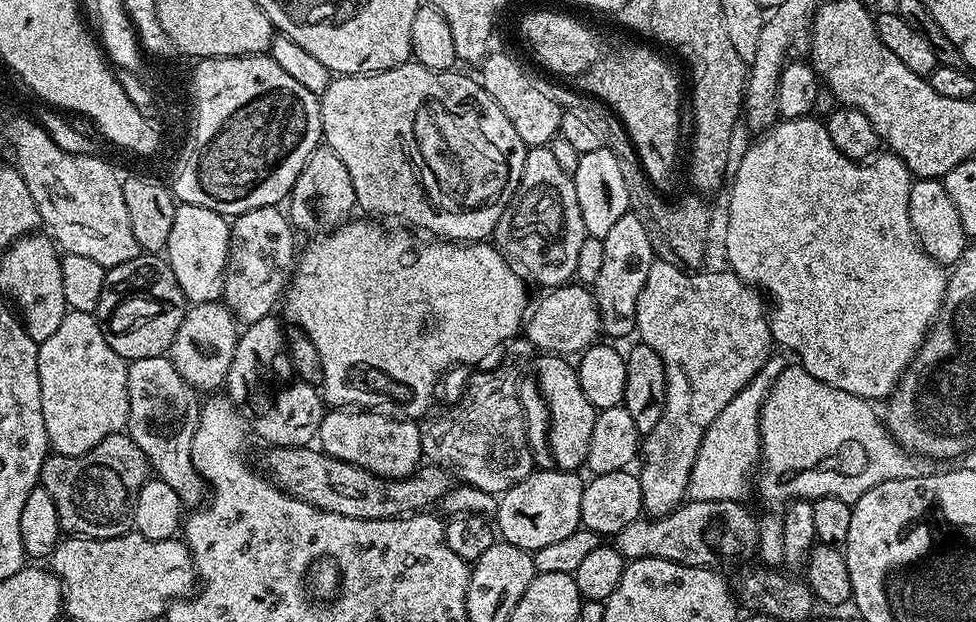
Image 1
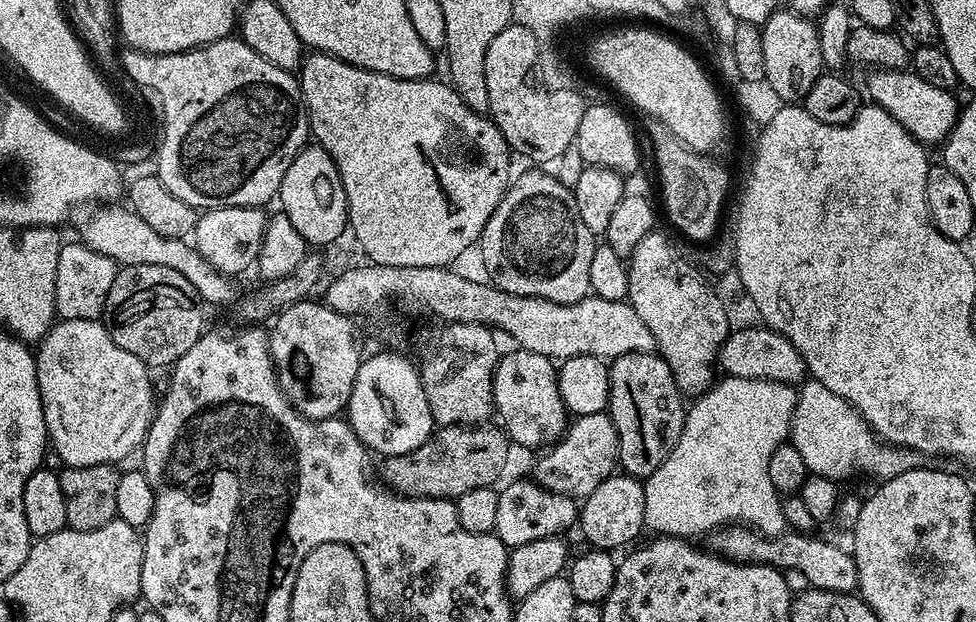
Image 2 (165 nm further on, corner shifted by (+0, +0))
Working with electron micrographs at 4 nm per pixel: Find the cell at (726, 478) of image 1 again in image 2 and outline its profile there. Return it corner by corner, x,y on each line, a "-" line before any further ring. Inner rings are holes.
725,375
723,379
724,381
721,384
720,381
713,383
712,387
704,395
695,397
691,401
692,408
690,404
684,417
682,438
678,438
674,450
670,450
666,462
662,462
662,466
658,466
658,470
654,470
654,474
650,474
643,481
644,497
646,498
644,526
649,533
652,531
652,534
659,534
661,536
678,536
681,538
703,536
704,538
727,525
744,525
747,528
755,529
764,537
777,537
785,531
785,527
780,525
780,517
784,515
784,511
780,509
782,496
781,493
776,491
774,482
770,482
770,454
774,454
776,447
789,439
792,415
796,409
797,389
791,384
780,384
778,381
755,380
754,378
729,375

